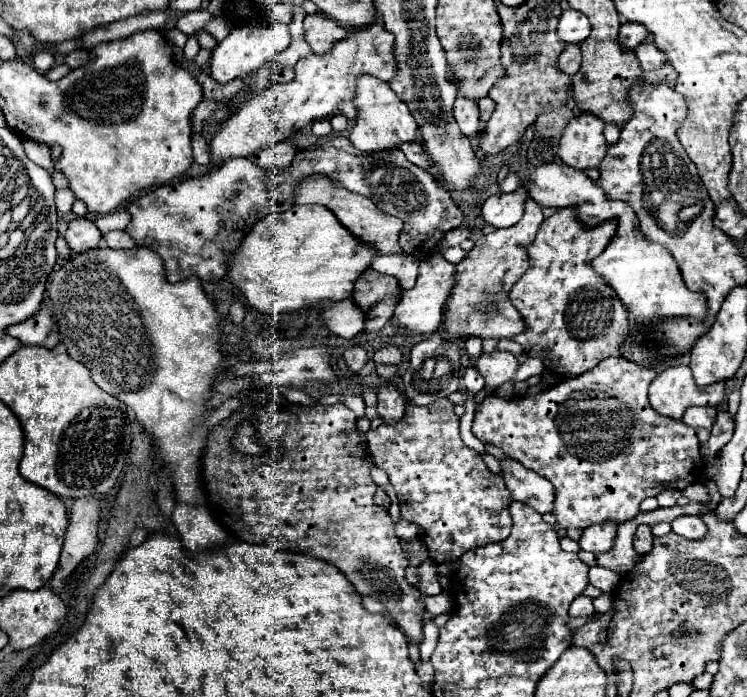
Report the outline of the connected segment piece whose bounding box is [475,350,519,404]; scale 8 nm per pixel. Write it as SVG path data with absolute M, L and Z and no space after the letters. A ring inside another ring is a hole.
M493 350L491 354L481 354L481 358L477 360L477 368L485 378L485 388L475 394L475 404L481 404L485 396L489 396L493 390L503 386L505 382L513 380L519 368L519 360L511 352Z

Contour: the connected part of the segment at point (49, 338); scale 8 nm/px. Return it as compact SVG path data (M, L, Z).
M39 310L29 320L11 326L7 330L7 334L17 338L17 340L21 340L21 344L53 348L53 346L59 344L59 338L57 338L55 330L57 330L57 326L55 326L53 318L45 310Z

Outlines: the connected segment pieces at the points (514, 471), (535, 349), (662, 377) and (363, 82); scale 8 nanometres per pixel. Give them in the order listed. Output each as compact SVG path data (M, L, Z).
M513 458L499 460L501 464L501 478L505 480L505 486L513 500L519 500L537 512L553 512L553 500L555 500L555 488L549 480L543 476L523 468Z
M559 208L543 220L529 248L531 266L509 292L511 304L527 322L527 330L515 340L527 356L541 358L545 370L559 380L585 374L609 356L621 356L631 330L627 308L615 300L613 290L591 268L591 260L605 250L615 228L615 220L589 228L579 220L577 208Z
M671 366L663 370L649 386L651 406L673 420L681 420L687 408L691 406L713 406L717 408L725 392L725 382L697 386L689 366Z
M359 76L355 84L355 96L353 104L357 108L357 118L353 124L353 130L349 134L351 144L361 152L375 152L375 150L389 150L397 148L401 142L413 142L417 134L417 124L405 106L403 100L391 90L389 84L377 80L375 76Z

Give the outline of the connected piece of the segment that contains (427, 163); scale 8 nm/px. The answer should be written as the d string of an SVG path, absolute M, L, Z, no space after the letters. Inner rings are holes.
M403 144L401 150L403 150L403 154L405 154L413 164L417 164L419 168L423 168L423 170L429 170L429 168L431 168L431 160L429 160L429 156L425 154L425 150L423 150L421 144Z

